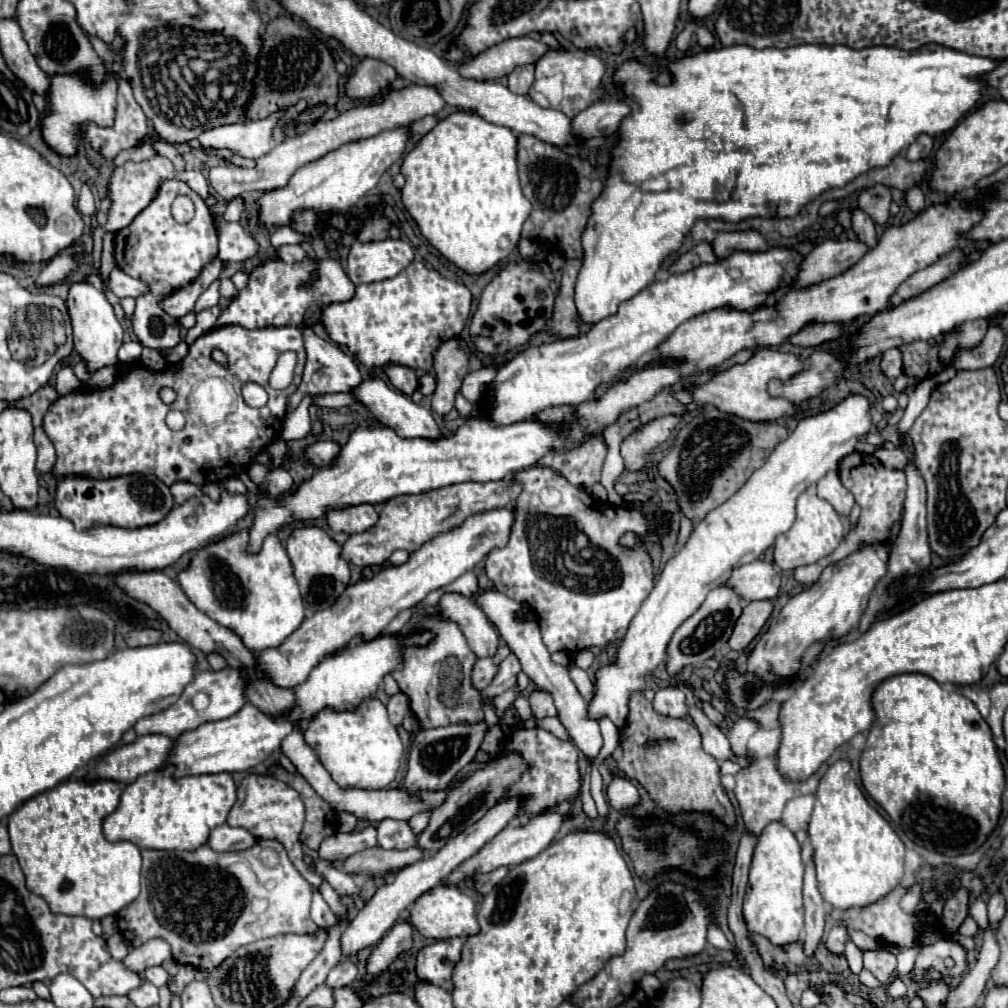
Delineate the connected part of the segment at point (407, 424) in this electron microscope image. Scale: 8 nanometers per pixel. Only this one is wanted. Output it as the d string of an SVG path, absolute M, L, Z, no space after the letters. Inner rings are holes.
M365 379L355 391L353 395L357 395L357 399L371 409L371 413L389 429L393 429L399 437L403 439L415 439L415 437L421 437L421 439L443 439L443 433L435 421L435 417L431 415L431 411L427 411L425 407L413 403L407 395L403 395L401 391L389 387L385 381L381 379Z

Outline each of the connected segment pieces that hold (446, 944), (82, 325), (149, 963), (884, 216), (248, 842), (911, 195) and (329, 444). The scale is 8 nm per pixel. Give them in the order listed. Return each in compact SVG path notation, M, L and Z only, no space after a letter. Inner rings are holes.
M459 937L435 941L423 947L417 953L417 977L421 981L427 981L451 991L453 989L451 971L459 961L461 947L463 947L463 939Z
M73 283L69 289L67 307L69 307L69 315L71 315L71 325L73 325L75 351L87 363L87 371L97 373L103 367L117 365L117 351L123 345L125 331L123 331L121 323L117 321L113 307L105 299L105 295L89 283Z
M151 939L147 943L143 943L137 949L131 949L127 953L127 957L123 959L123 965L127 969L133 969L135 973L145 971L147 967L155 967L161 965L163 961L167 961L171 957L171 949L163 939Z
M887 185L869 187L859 195L859 209L865 211L875 221L875 225L885 225L889 221L889 205L891 191Z
M219 825L209 835L209 847L213 851L243 851L257 843L257 837L253 837L247 829L231 827L231 825Z
M913 185L913 187L909 187L909 189L905 191L905 201L907 201L907 205L909 205L909 209L911 209L913 213L923 211L923 207L925 207L923 191L921 191L917 185Z
M317 441L317 443L307 445L303 453L305 453L307 463L315 467L325 467L339 453L339 445L335 445L333 441Z

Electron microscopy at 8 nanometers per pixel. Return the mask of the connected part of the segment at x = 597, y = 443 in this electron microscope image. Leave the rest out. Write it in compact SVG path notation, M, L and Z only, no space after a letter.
M589 439L571 453L545 455L539 461L539 465L559 471L565 479L569 479L569 483L581 489L591 489L599 481L605 453L607 453L607 445L603 439Z

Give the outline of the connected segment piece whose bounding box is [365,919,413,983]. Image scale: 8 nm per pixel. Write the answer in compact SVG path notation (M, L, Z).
M409 919L393 925L367 959L365 983L373 983L373 979L385 973L401 953L411 949L411 945L413 945L413 925L409 923Z

